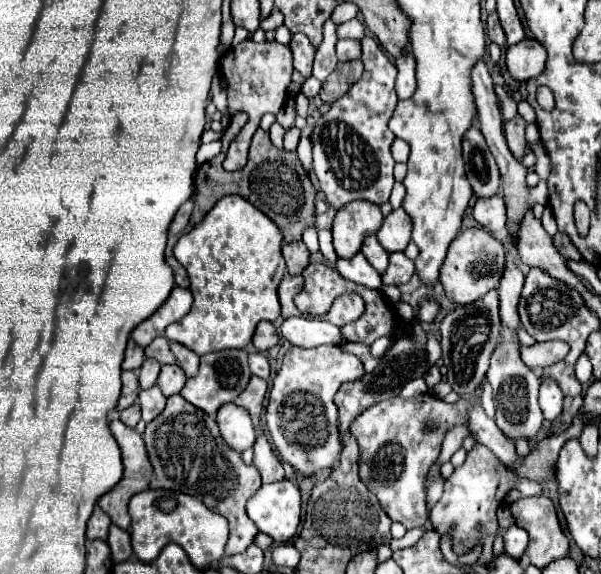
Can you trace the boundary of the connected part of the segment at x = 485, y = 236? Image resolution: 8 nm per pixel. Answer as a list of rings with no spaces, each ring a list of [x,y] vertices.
[[[471,227],[461,231],[457,239],[449,245],[447,257],[439,269],[439,281],[449,301],[457,305],[469,305],[479,301],[487,291],[495,289],[501,281],[503,271],[505,271],[503,243],[483,227]]]

